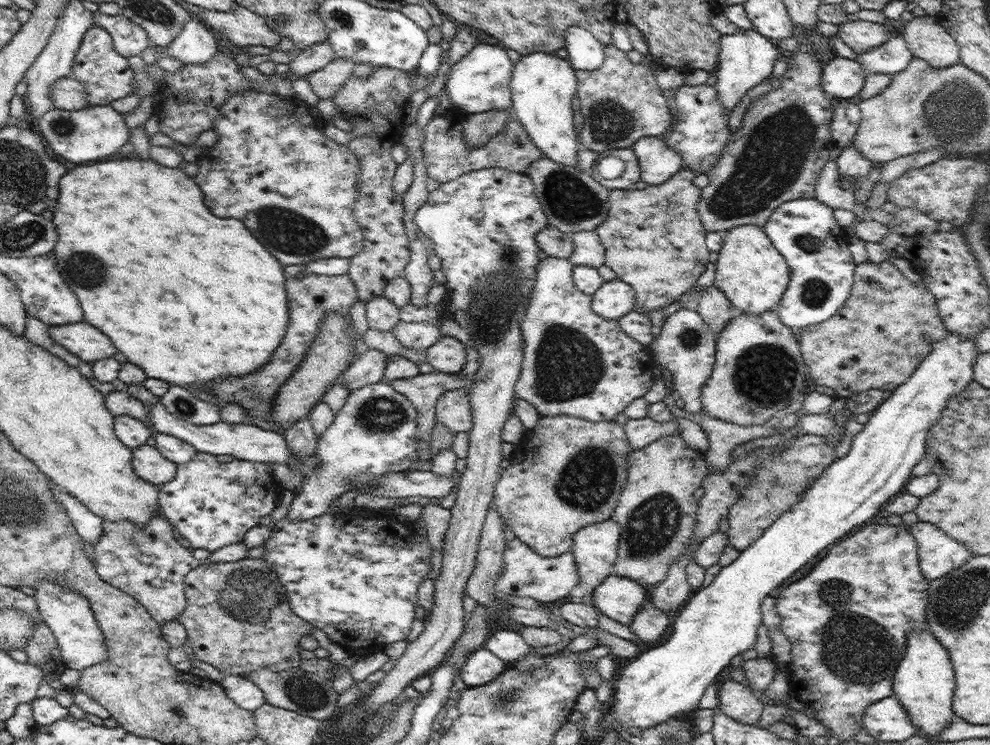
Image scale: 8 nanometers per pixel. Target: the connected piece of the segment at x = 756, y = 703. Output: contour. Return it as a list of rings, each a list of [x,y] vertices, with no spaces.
[[[730,680],[719,686],[719,706],[722,713],[744,723],[758,725],[763,703],[756,698],[748,684]]]

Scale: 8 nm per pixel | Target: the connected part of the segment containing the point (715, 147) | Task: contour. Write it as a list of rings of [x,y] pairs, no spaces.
[[[707,83],[677,88],[674,96],[676,116],[670,130],[664,135],[666,144],[682,157],[683,166],[694,173],[708,173],[718,159],[727,142],[732,138],[728,127],[728,115],[731,113],[721,105],[717,97],[716,87]]]

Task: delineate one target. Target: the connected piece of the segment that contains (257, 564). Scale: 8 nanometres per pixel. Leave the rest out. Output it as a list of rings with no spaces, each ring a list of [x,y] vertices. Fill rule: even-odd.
[[[244,557],[226,562],[202,562],[184,577],[184,592],[188,601],[177,621],[184,625],[187,642],[196,659],[219,669],[224,675],[248,675],[262,667],[274,672],[298,669],[300,665],[300,639],[311,635],[315,626],[301,619],[289,607],[285,588],[273,569],[262,558]]]

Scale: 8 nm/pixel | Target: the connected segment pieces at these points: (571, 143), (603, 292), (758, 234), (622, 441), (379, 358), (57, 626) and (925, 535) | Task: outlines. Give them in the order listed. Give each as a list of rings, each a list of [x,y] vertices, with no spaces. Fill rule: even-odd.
[[[533,52],[522,55],[514,64],[511,99],[516,119],[546,158],[568,168],[578,168],[580,142],[576,138],[572,109],[572,98],[576,94],[576,70],[569,59],[559,58],[555,53]]]
[[[618,278],[605,282],[592,299],[592,310],[598,316],[615,321],[631,312],[636,303],[633,288]]]
[[[742,225],[722,233],[723,247],[715,262],[713,285],[730,300],[735,312],[764,314],[773,310],[788,288],[790,269],[781,252],[768,239],[762,227]]]
[[[560,414],[558,416],[543,416],[541,415],[539,423],[532,429],[528,429],[524,439],[516,445],[514,456],[510,460],[510,466],[501,472],[500,480],[495,486],[493,492],[492,503],[496,505],[498,514],[502,517],[504,524],[510,524],[516,537],[524,541],[534,552],[540,556],[551,557],[564,554],[567,550],[573,548],[573,536],[582,527],[594,524],[595,522],[604,522],[611,518],[617,502],[619,501],[620,493],[625,487],[627,479],[628,455],[633,451],[633,448],[626,439],[623,425],[618,425],[614,420],[603,420],[602,422],[592,422],[585,418],[570,416],[569,414]]]
[[[375,348],[366,349],[350,362],[341,374],[340,381],[350,392],[384,380],[387,355]]]
[[[41,580],[35,586],[33,597],[37,602],[40,616],[54,633],[66,669],[82,672],[86,668],[92,668],[104,662],[108,656],[106,641],[104,641],[103,632],[98,626],[89,600],[81,592],[61,588],[54,581]]]
[[[918,521],[909,528],[917,544],[921,573],[932,582],[966,564],[973,554],[935,524]]]

